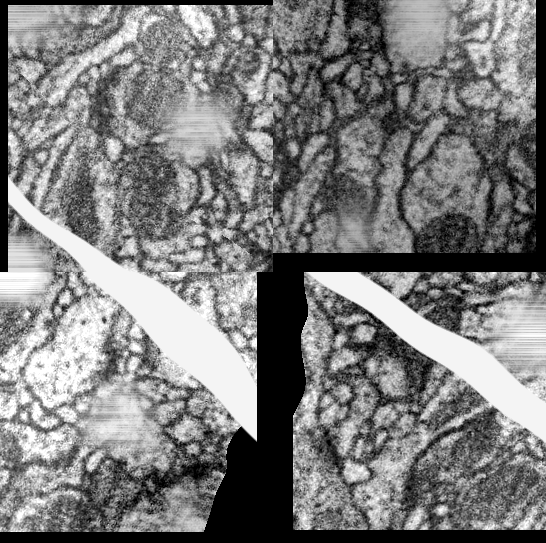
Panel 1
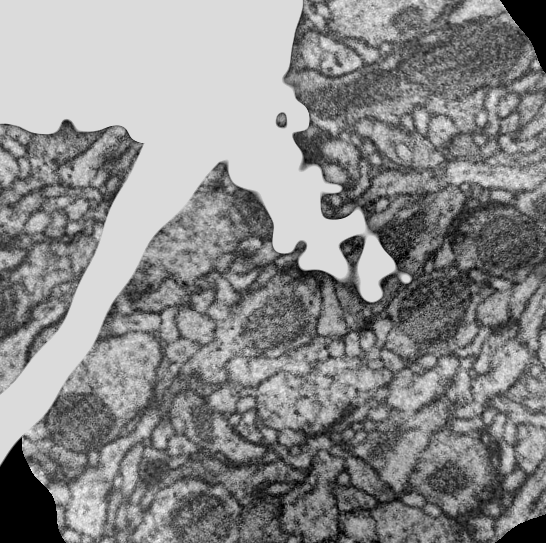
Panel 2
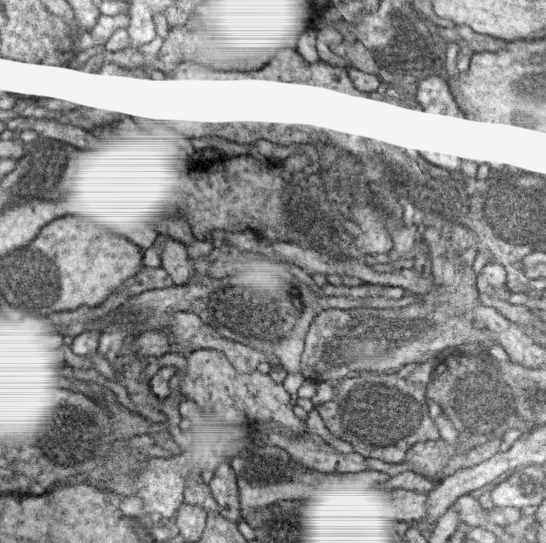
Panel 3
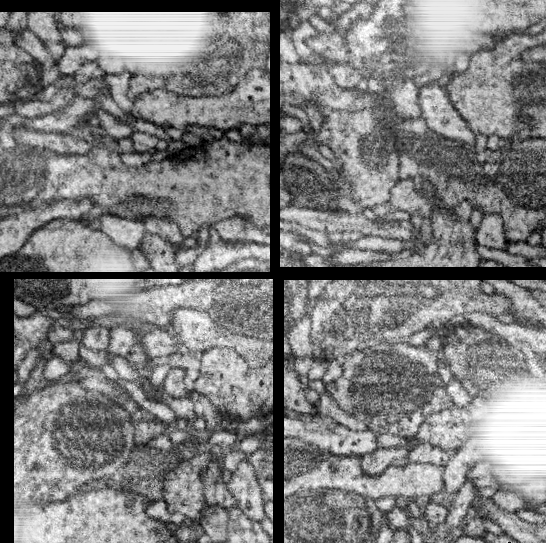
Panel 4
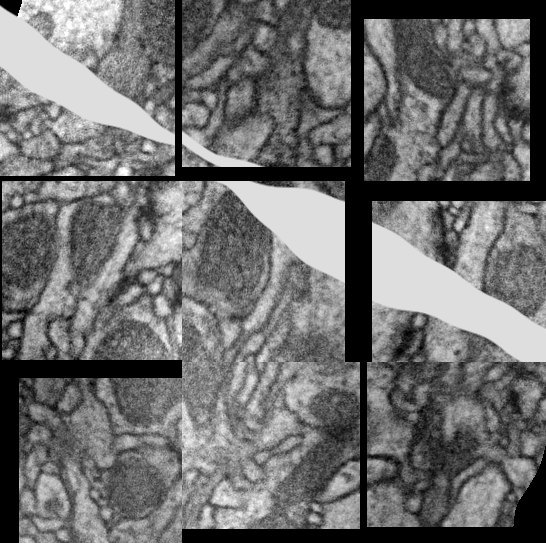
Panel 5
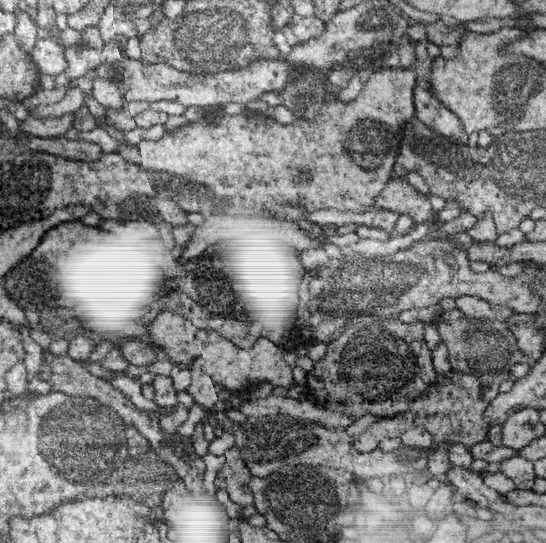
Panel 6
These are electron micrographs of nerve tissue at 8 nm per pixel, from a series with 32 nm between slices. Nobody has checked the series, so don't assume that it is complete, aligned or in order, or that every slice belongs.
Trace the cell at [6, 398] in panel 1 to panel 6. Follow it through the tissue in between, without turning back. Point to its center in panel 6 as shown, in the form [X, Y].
[136, 351]

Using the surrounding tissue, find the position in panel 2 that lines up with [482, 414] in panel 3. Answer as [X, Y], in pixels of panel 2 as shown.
[516, 248]

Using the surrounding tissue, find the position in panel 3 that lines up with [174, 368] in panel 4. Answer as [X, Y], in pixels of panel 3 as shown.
[162, 368]

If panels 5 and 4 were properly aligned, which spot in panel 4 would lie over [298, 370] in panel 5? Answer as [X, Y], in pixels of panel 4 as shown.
[347, 198]

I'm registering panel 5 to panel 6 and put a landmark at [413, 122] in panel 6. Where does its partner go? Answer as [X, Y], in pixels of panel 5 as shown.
[347, 454]

